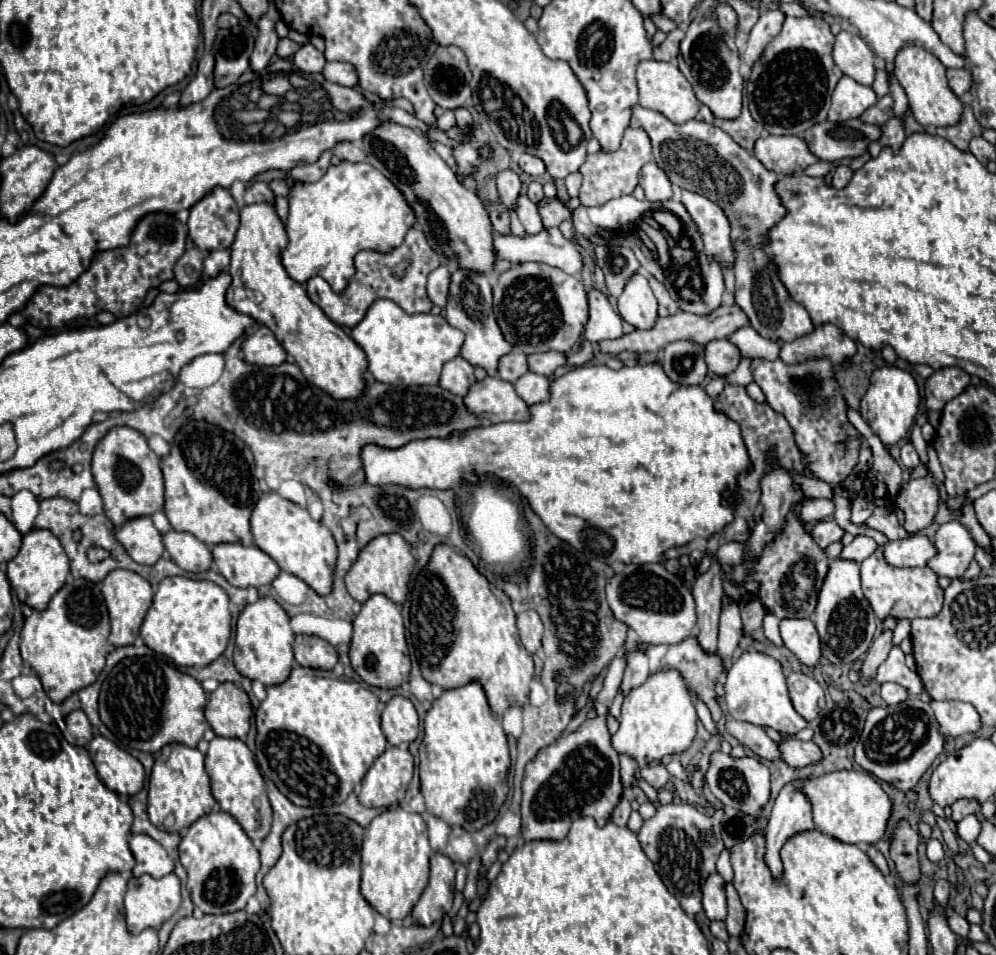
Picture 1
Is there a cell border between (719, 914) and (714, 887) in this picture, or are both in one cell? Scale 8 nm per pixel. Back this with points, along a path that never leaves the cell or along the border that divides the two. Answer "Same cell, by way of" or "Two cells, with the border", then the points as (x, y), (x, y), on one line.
Same cell, by way of (719, 908)

